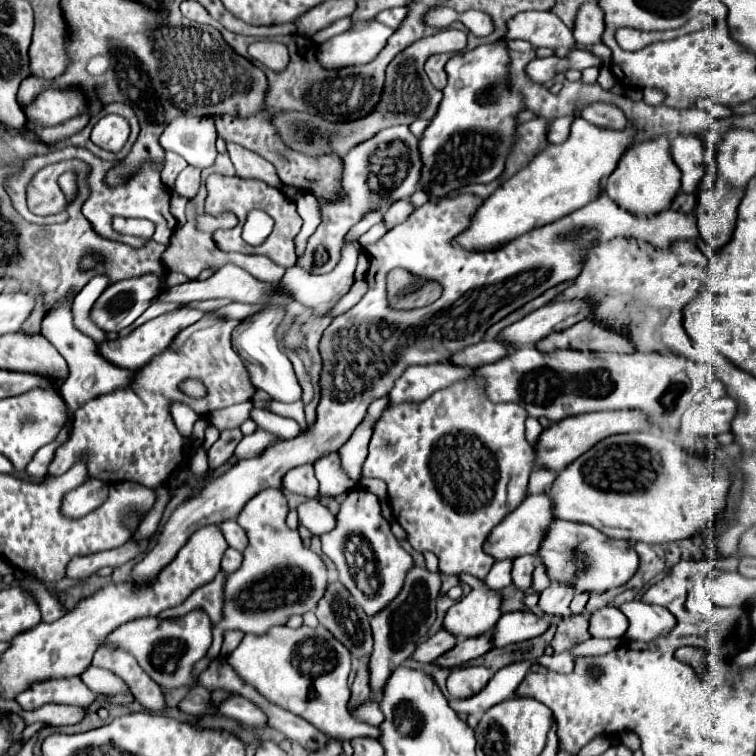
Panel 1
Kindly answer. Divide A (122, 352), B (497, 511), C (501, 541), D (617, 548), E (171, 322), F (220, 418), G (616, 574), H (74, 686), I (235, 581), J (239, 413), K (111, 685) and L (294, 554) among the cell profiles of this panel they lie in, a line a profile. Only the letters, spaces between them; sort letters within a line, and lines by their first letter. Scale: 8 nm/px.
A E
B
C
D G
F J
H
I L
K

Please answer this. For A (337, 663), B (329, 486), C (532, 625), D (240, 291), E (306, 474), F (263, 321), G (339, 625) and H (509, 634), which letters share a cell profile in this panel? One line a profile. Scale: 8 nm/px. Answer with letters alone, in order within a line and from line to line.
A
B
C H
D F
E
G

